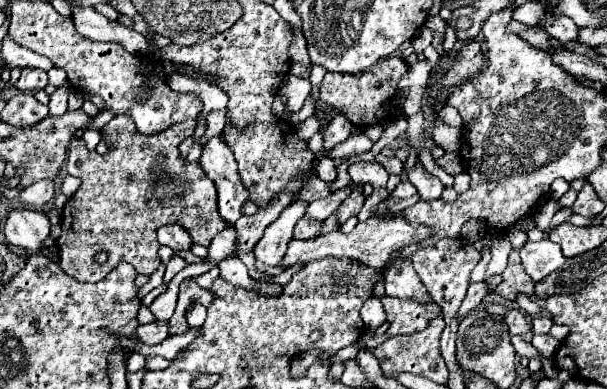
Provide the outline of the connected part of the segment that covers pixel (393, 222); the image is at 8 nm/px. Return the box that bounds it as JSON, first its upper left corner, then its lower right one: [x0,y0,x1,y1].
[280,214,432,270]

